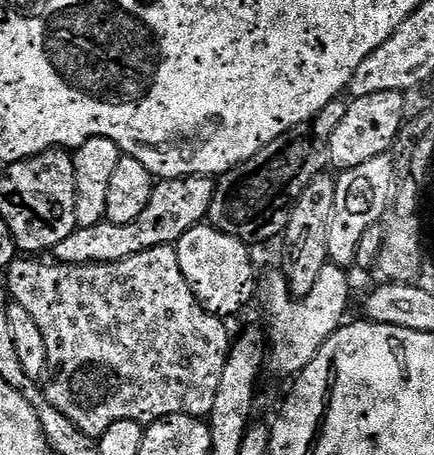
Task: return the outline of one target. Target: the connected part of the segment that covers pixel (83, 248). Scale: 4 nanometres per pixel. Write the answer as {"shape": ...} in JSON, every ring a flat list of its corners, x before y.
{"shape":[[184,176,154,183,151,202,135,222,111,224,102,222,90,228,78,228,51,250,54,261,63,264,110,264,131,258,143,250,164,244,176,245,187,230,208,217,214,199,215,184,208,176]]}

